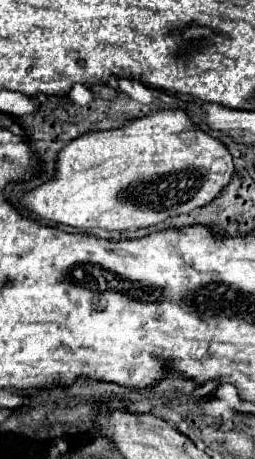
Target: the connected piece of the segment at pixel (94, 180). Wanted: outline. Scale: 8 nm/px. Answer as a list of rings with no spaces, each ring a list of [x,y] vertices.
[[[165,109],[129,121],[119,129],[93,131],[69,141],[57,155],[55,173],[49,181],[23,193],[21,207],[39,215],[45,221],[69,225],[75,229],[115,229],[135,231],[153,227],[169,217],[189,213],[211,203],[231,181],[233,161],[229,149],[199,125],[183,109]]]

